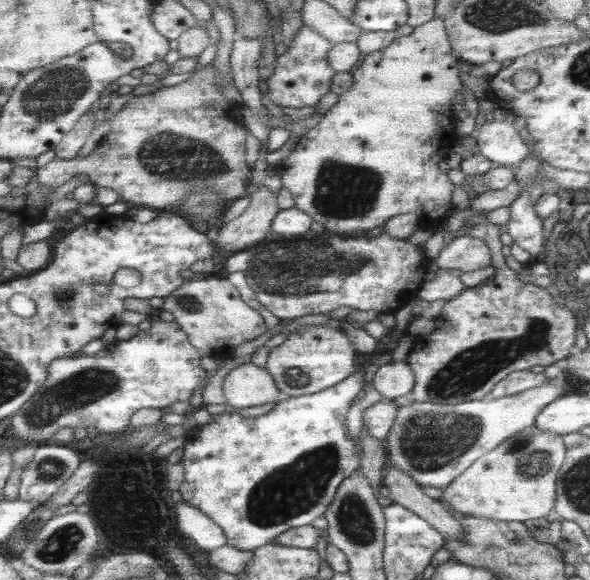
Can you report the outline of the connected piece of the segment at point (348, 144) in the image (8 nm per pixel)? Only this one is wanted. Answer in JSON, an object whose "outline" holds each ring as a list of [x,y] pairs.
{"outline":[[[440,18],[429,19],[424,24],[414,28],[411,34],[398,35],[386,48],[363,56],[360,64],[352,70],[352,86],[344,94],[338,96],[338,102],[324,113],[324,118],[318,122],[317,126],[314,126],[312,130],[308,129],[307,134],[299,138],[294,150],[283,158],[284,160],[275,170],[276,174],[280,176],[282,189],[292,194],[295,207],[308,214],[314,222],[320,222],[328,232],[346,234],[346,236],[350,236],[350,234],[362,236],[370,229],[382,226],[389,218],[397,214],[416,214],[419,218],[418,229],[435,230],[445,223],[455,210],[451,203],[454,185],[449,180],[447,172],[440,170],[438,163],[447,160],[459,139],[455,132],[456,122],[452,106],[456,91],[461,90],[463,86],[463,80],[459,75],[461,64],[460,58],[452,54],[450,39],[444,21]]]}

